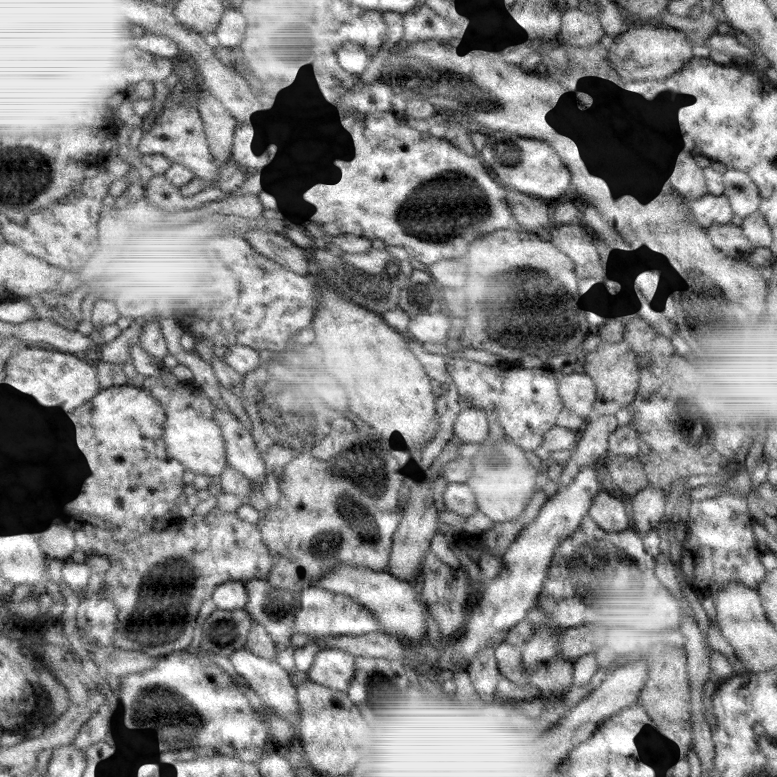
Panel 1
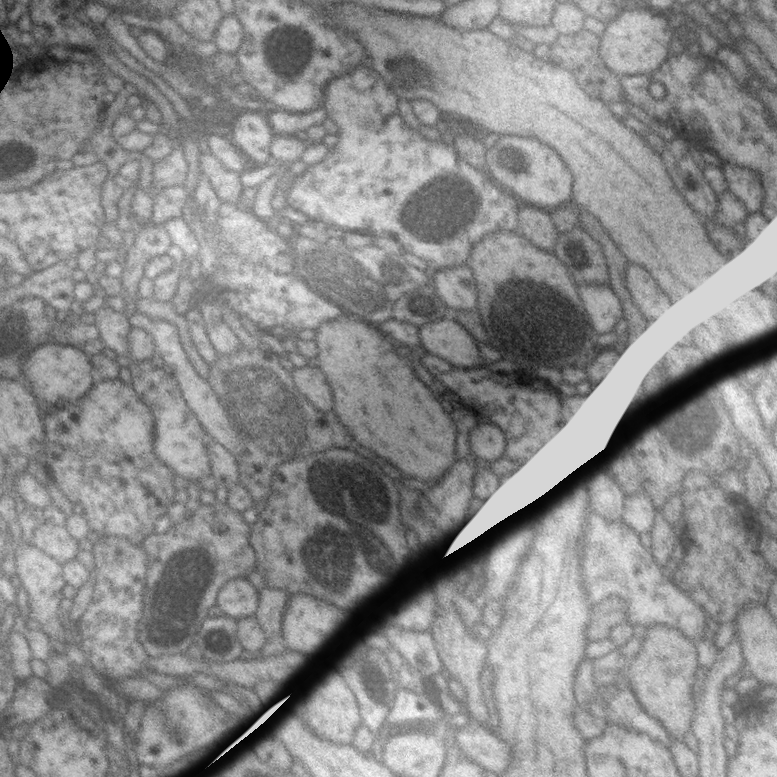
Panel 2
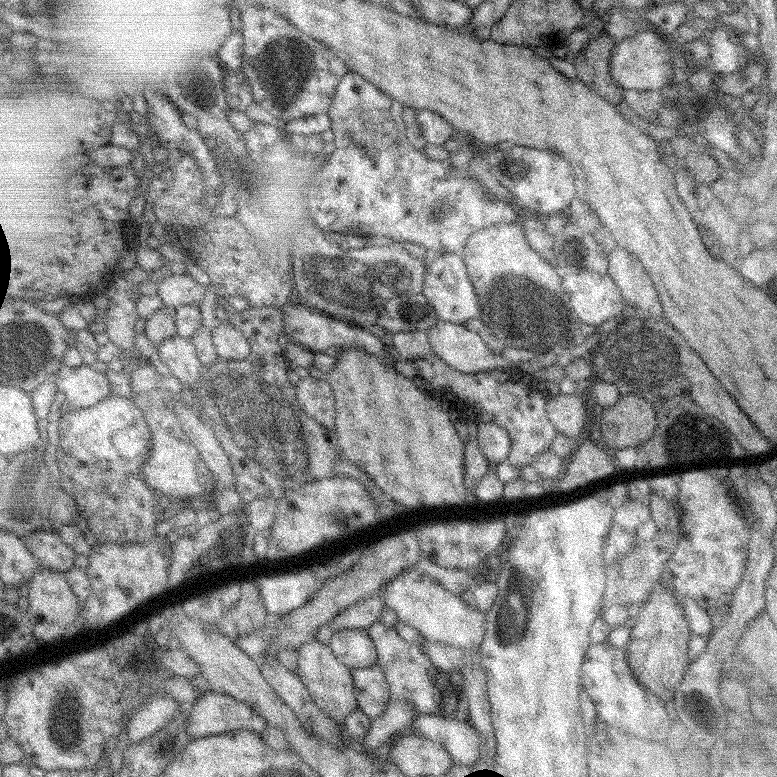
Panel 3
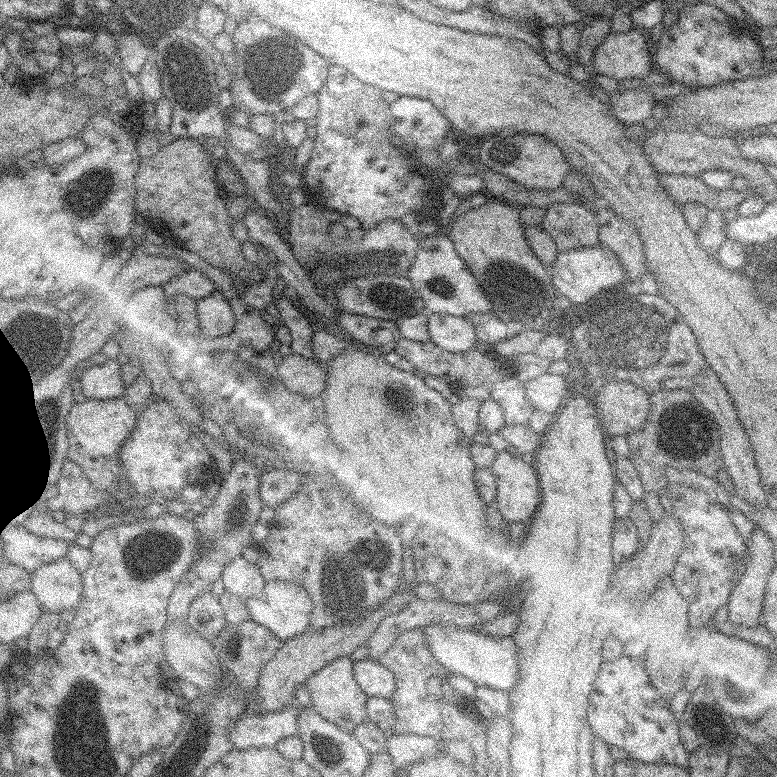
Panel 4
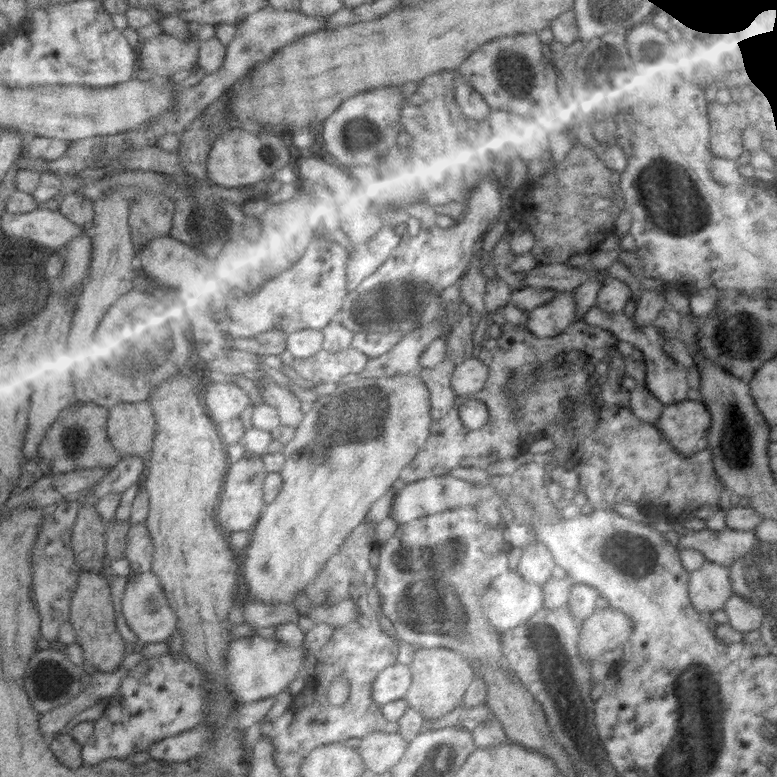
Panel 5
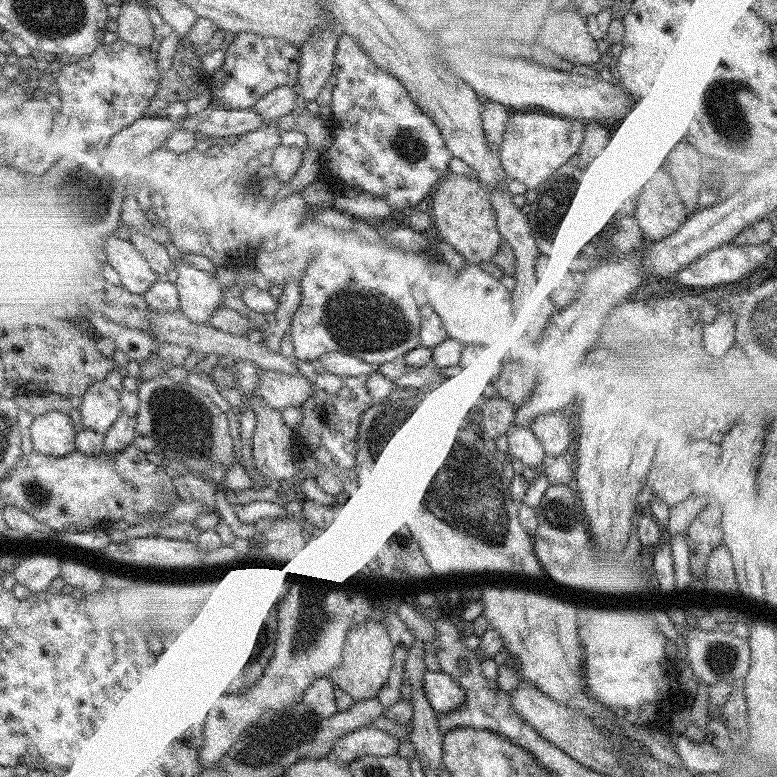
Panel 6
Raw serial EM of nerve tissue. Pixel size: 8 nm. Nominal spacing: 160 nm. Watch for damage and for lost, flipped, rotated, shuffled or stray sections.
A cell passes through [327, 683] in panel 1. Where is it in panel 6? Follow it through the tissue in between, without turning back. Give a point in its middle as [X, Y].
[442, 694]

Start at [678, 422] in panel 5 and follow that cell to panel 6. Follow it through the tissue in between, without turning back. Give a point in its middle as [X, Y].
[55, 434]

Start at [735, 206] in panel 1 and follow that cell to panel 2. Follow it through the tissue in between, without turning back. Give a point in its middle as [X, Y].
[745, 185]

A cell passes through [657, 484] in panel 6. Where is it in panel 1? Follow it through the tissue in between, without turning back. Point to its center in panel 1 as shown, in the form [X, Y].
[613, 367]

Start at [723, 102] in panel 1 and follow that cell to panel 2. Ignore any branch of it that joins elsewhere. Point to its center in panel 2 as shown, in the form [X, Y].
[732, 121]

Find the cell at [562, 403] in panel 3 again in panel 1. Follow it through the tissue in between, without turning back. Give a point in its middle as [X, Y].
[577, 392]

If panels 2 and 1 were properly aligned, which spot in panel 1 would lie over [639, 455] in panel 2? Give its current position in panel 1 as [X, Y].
[649, 472]

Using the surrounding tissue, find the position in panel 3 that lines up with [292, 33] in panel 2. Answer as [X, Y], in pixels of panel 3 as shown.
[295, 39]

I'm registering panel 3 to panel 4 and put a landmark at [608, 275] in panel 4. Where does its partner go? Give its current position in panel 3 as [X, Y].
[620, 296]

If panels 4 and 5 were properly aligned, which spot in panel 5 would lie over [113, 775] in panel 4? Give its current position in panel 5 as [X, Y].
[662, 774]

